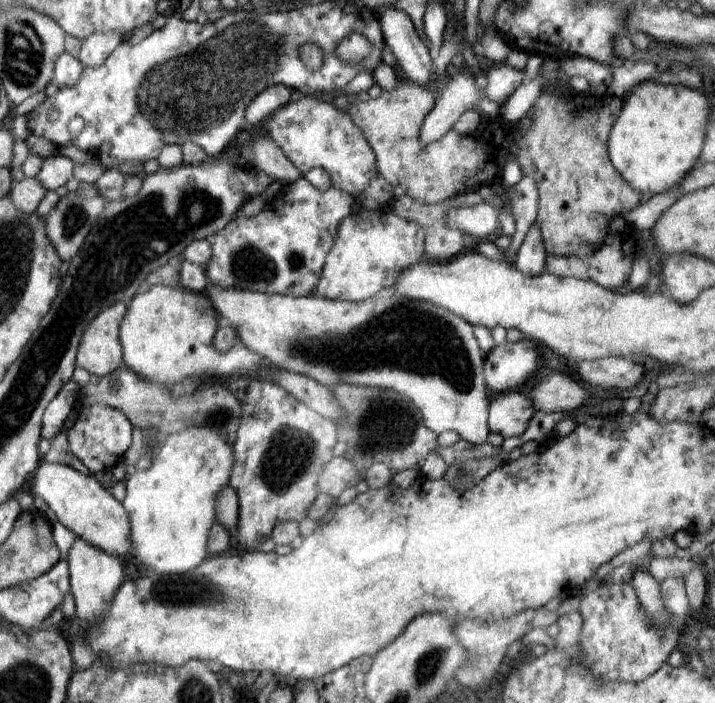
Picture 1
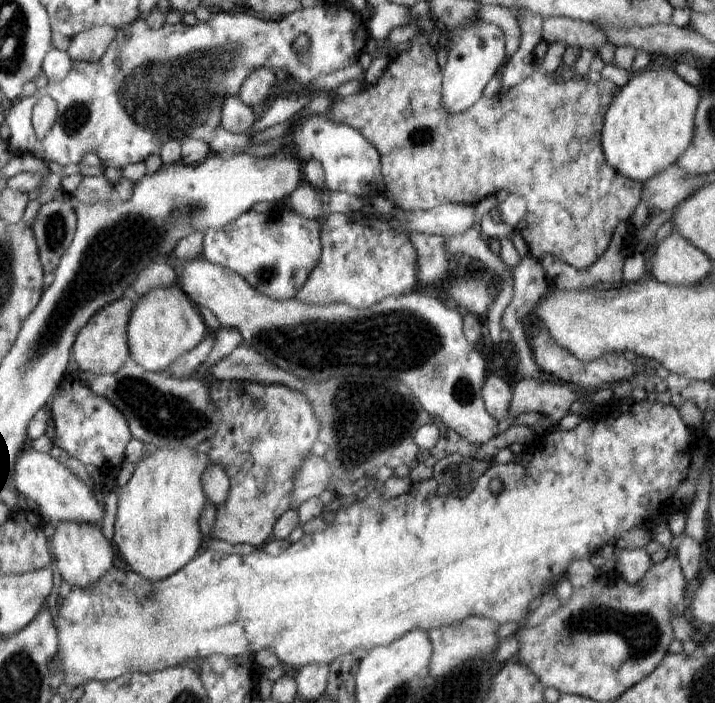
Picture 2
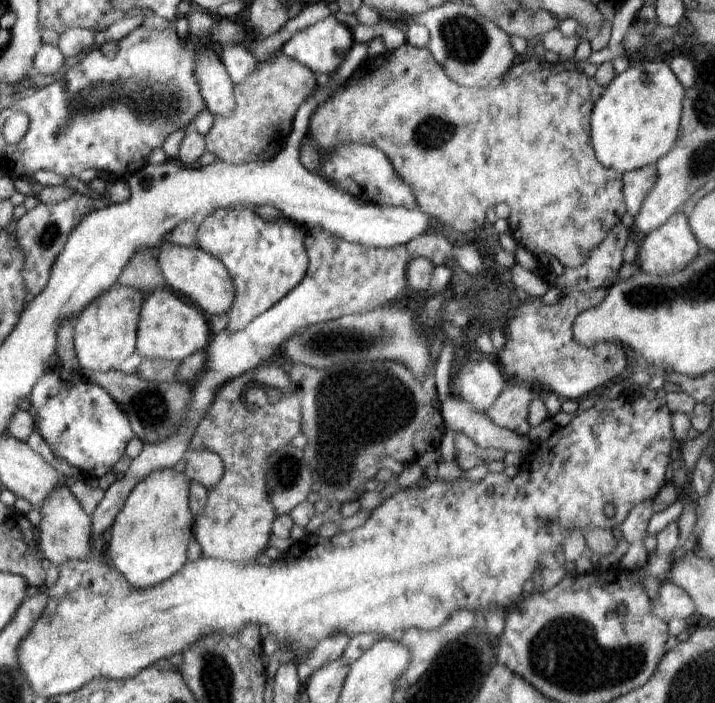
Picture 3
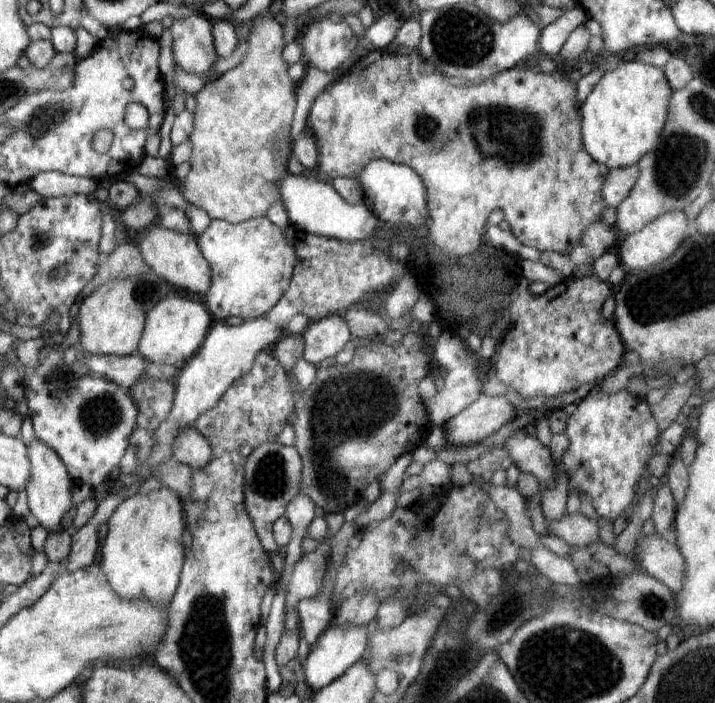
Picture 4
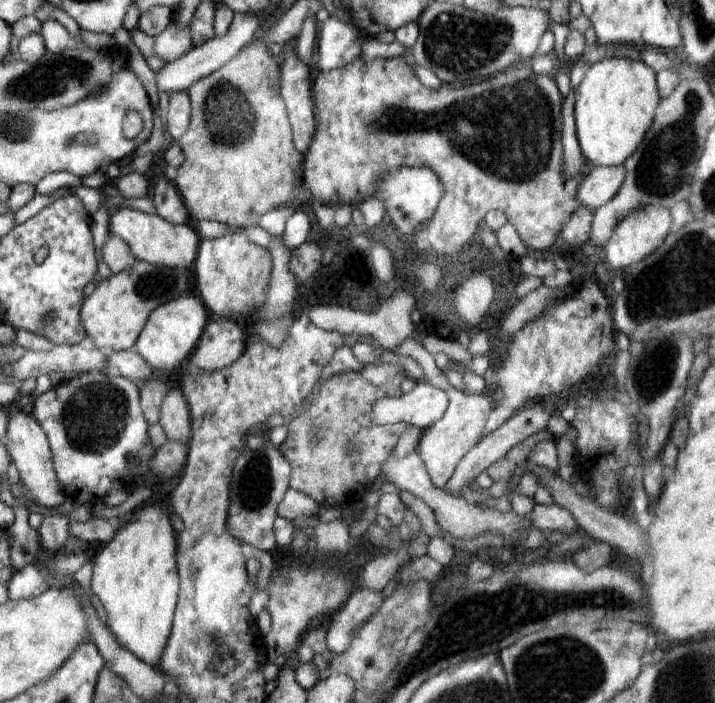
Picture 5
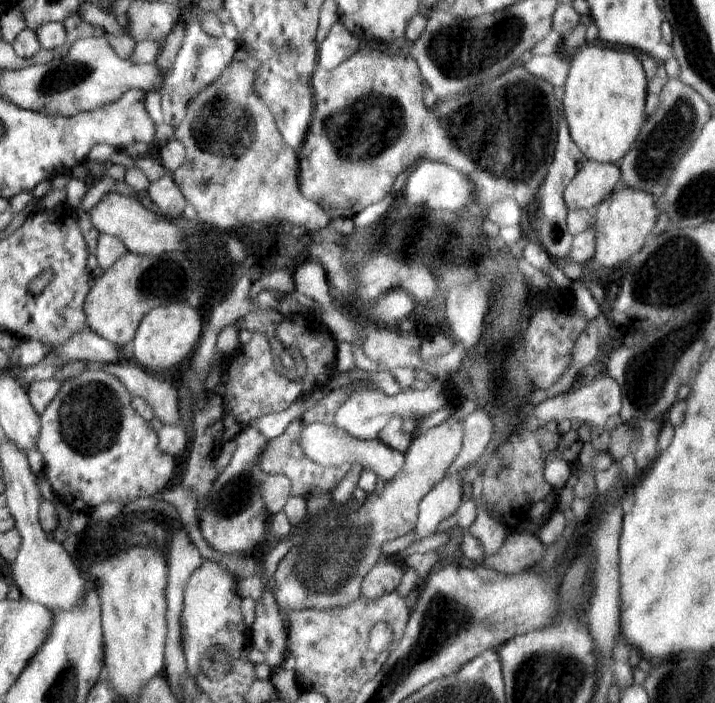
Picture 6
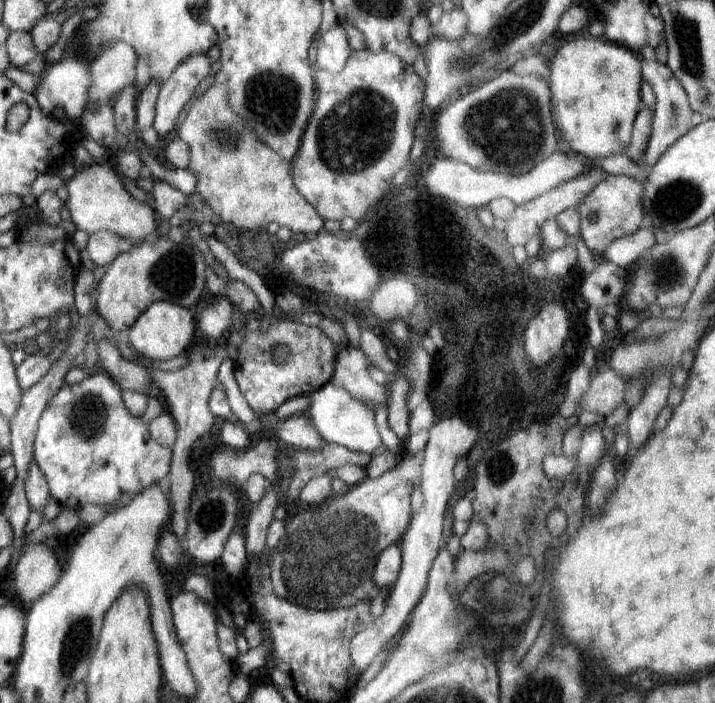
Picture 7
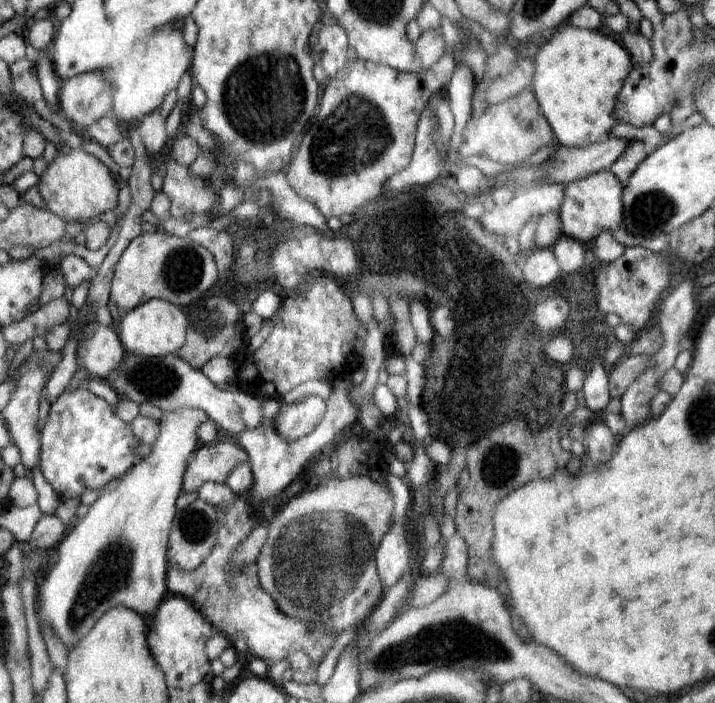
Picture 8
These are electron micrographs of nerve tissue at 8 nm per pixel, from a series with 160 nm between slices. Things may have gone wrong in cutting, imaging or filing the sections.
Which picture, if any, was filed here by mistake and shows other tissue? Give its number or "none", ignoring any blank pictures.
none

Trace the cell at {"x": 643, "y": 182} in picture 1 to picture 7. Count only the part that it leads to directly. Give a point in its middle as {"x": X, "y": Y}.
{"x": 596, "y": 87}

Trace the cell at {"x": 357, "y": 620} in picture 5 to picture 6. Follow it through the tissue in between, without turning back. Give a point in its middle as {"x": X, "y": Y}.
{"x": 385, "y": 577}

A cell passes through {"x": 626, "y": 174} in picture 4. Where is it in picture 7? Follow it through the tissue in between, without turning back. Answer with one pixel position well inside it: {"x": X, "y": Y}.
{"x": 526, "y": 223}

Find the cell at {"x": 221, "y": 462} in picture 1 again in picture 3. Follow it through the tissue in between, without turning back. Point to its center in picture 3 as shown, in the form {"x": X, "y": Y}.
{"x": 149, "y": 542}

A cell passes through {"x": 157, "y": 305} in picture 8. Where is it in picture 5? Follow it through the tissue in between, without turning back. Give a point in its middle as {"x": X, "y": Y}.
{"x": 171, "y": 336}

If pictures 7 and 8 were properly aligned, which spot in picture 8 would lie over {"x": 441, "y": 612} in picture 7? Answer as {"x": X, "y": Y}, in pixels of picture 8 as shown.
{"x": 441, "y": 612}

